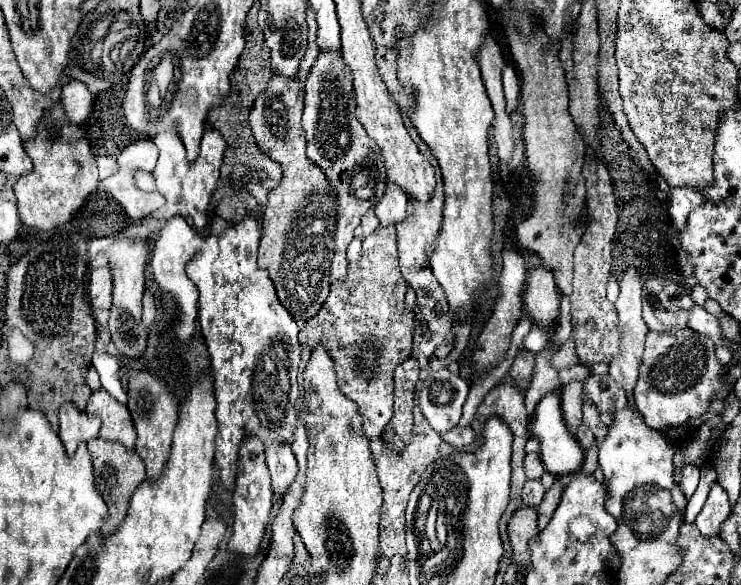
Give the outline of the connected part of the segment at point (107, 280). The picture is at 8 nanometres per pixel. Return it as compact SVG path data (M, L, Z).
M108 268L92 270L88 298L92 302L92 308L110 308L112 306L112 274Z

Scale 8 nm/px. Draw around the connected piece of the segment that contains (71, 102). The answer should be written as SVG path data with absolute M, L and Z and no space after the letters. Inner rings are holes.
M70 80L62 88L62 102L66 108L68 120L74 124L82 124L82 116L89 116L94 108L95 96L89 91L87 86L79 80Z

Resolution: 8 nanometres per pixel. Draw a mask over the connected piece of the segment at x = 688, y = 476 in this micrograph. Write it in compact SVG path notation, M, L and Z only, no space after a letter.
M692 464L682 466L682 470L680 470L680 488L682 488L686 500L692 498L694 490L698 486L698 480L700 480L700 470L698 468L694 468Z

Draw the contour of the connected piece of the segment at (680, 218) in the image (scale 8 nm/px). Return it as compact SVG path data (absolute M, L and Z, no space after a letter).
M680 186L680 188L670 188L668 198L666 198L666 206L668 206L668 214L674 222L674 226L678 230L684 228L688 212L692 208L696 208L698 204L702 204L702 194L698 190L692 190L690 186Z

